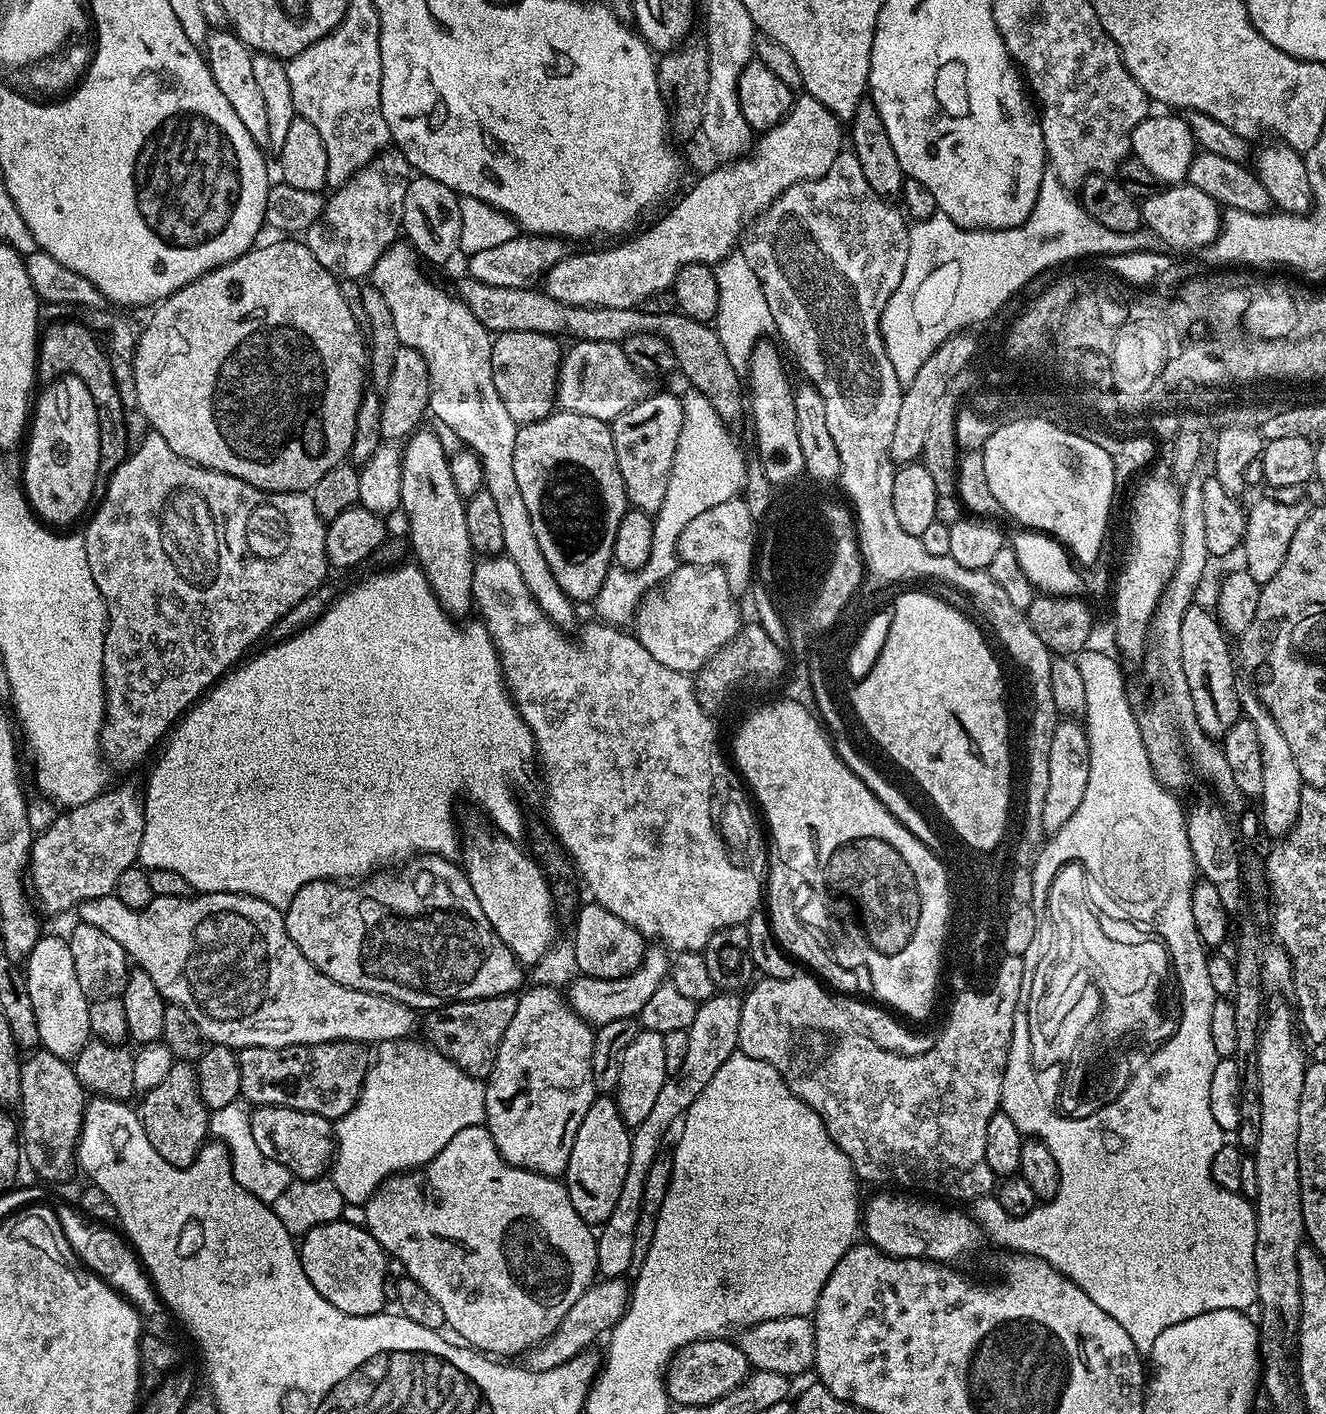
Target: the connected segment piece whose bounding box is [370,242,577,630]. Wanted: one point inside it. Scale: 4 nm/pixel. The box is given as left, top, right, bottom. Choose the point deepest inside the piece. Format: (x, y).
(457, 350)

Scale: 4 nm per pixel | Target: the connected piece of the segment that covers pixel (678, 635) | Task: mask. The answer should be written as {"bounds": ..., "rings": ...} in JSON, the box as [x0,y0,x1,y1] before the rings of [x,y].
{"bounds":[634,562,742,674],"rings":[[[684,562],[668,575],[663,587],[641,600],[634,617],[634,635],[654,654],[654,662],[662,662],[670,670],[695,674],[718,649],[736,637],[742,619],[727,575],[723,567]]]}

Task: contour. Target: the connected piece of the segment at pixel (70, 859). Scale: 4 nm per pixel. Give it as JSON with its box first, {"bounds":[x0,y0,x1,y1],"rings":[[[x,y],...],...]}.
{"bounds":[28,787,144,912],"rings":[[[109,787],[100,796],[95,796],[77,808],[61,811],[56,821],[46,831],[33,839],[32,852],[28,856],[30,888],[36,891],[35,903],[48,912],[64,912],[67,908],[83,906],[93,900],[115,893],[116,883],[122,870],[133,867],[140,854],[144,833],[144,806],[141,797],[132,788]]]}

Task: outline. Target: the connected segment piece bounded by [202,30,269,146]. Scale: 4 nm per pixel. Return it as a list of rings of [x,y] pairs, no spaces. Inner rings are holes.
[[[212,30],[203,42],[202,55],[208,61],[208,69],[218,90],[222,90],[222,95],[226,98],[226,102],[230,102],[234,114],[238,114],[238,119],[242,122],[242,126],[246,126],[250,138],[254,138],[256,144],[267,145],[269,127],[266,119],[266,105],[254,79],[253,49],[241,42],[240,37],[231,30]]]

